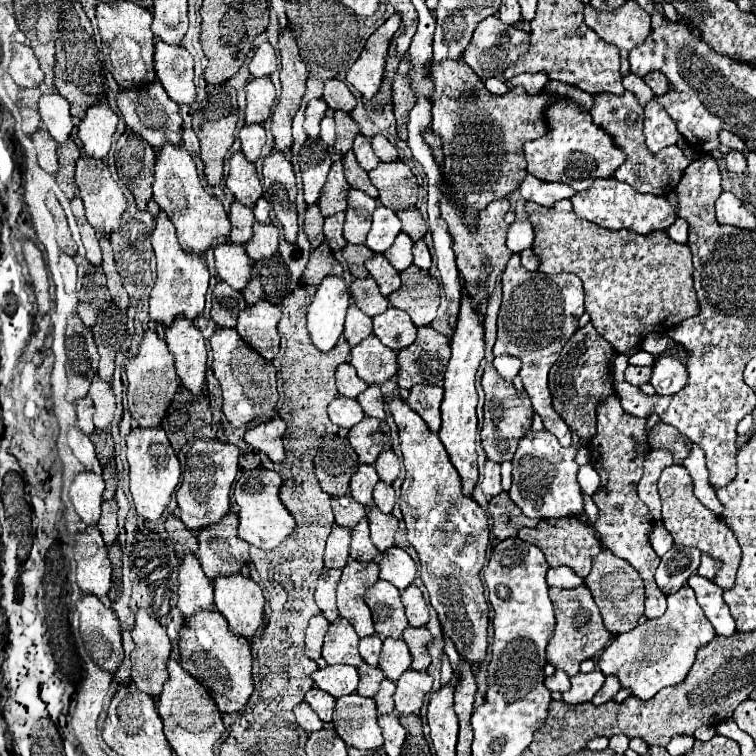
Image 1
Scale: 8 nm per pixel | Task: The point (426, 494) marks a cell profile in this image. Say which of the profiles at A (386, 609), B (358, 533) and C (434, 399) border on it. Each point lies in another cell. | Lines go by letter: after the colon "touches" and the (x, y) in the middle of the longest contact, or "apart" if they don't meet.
A: apart
B: apart
C: touches (419, 417)

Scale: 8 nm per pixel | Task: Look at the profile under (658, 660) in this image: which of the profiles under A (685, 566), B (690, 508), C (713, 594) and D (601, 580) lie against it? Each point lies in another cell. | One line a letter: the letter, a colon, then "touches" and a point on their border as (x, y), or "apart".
A: touches (675, 592)
B: apart
C: touches (702, 609)
D: touches (625, 631)

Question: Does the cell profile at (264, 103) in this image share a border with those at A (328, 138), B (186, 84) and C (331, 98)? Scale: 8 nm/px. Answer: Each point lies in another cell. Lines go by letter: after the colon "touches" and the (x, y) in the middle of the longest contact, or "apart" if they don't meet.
A: apart
B: apart
C: apart

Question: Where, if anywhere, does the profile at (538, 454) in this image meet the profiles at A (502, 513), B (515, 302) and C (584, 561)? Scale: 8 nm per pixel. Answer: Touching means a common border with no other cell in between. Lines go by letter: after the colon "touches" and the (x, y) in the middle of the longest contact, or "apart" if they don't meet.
A: touches (521, 508)
B: touches (556, 438)
C: touches (559, 517)

